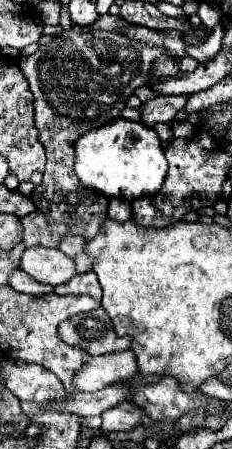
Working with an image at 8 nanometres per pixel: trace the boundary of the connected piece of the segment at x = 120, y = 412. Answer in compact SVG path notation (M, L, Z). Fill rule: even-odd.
M125 400L125 402L121 402L101 414L101 418L103 418L101 430L103 432L133 430L135 426L141 424L141 414L143 414L143 410L137 410L137 406L133 406L133 402Z

